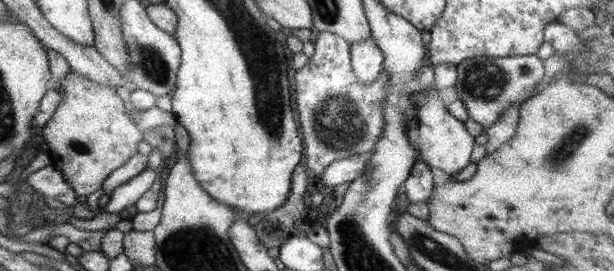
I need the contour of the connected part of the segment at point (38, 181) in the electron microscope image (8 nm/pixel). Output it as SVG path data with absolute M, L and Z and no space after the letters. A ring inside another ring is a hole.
M51 164L31 173L27 177L27 183L42 196L55 198L60 206L72 207L77 202L77 195L65 181L63 173Z

